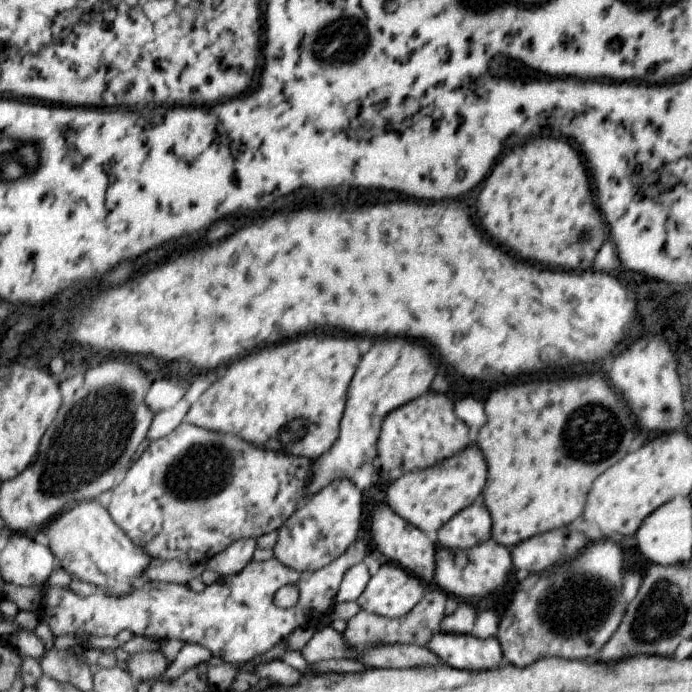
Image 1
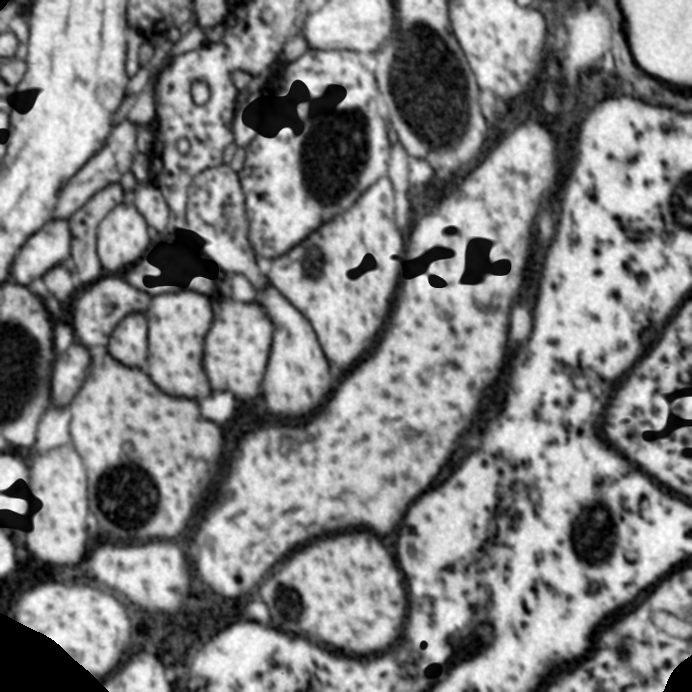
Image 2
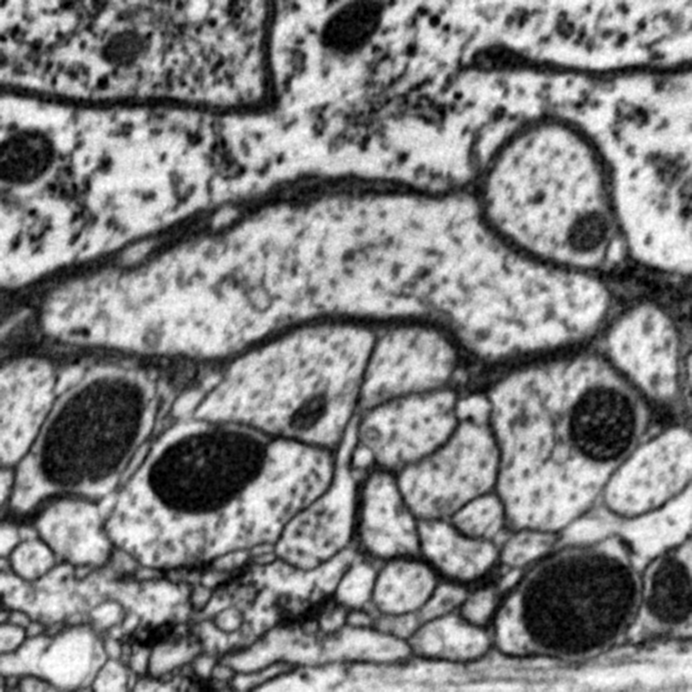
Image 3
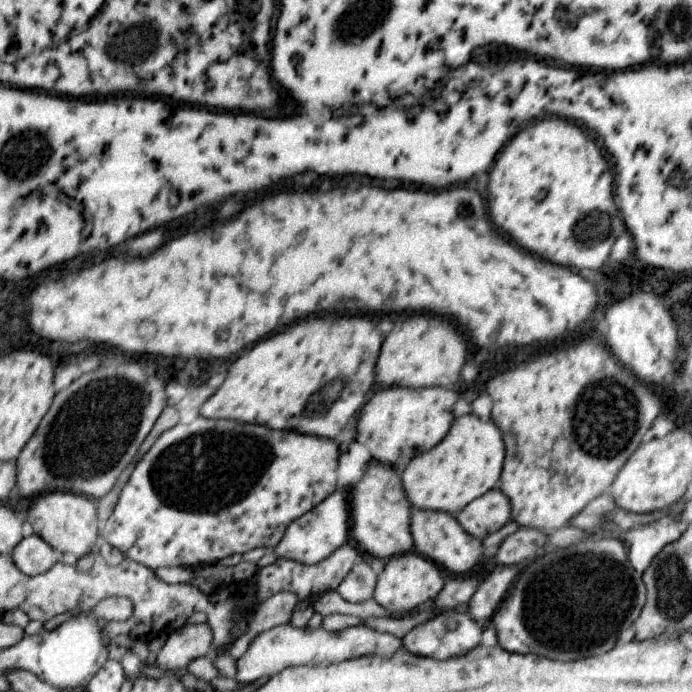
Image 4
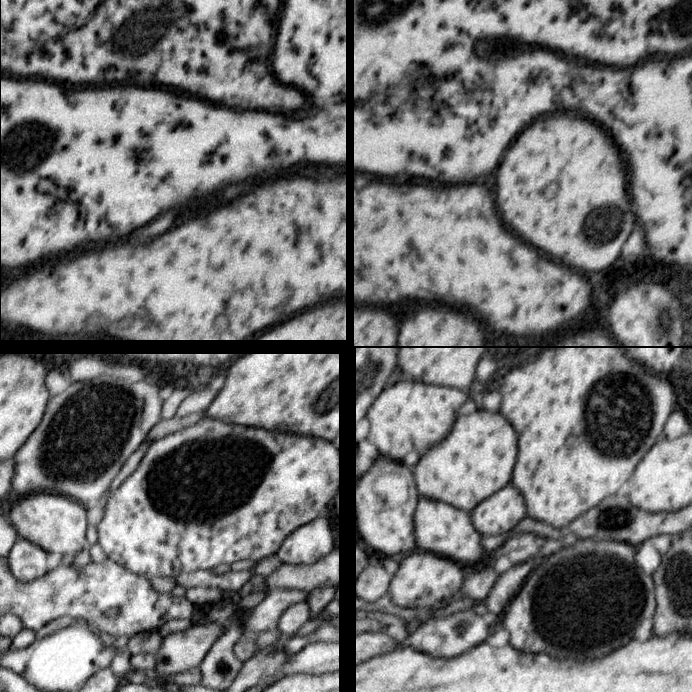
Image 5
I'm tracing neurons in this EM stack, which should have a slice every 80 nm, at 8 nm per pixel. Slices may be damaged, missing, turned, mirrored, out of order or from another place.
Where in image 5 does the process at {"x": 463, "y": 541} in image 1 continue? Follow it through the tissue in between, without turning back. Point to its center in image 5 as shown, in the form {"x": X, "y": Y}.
{"x": 503, "y": 511}

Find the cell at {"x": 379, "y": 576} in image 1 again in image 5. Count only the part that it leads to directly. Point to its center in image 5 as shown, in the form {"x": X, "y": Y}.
{"x": 422, "y": 579}

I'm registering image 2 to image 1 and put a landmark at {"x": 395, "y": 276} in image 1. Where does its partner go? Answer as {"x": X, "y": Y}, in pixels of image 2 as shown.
{"x": 372, "y": 427}

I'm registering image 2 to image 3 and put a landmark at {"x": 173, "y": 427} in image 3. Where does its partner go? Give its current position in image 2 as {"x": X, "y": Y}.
{"x": 387, "y": 160}

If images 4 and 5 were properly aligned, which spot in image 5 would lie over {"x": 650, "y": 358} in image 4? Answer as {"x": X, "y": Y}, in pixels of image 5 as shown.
{"x": 660, "y": 359}

